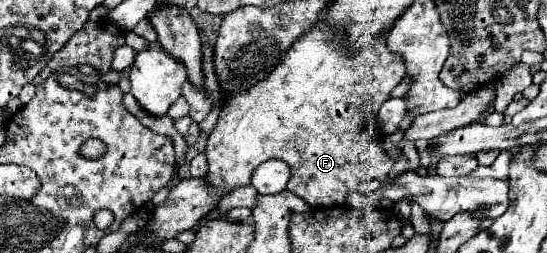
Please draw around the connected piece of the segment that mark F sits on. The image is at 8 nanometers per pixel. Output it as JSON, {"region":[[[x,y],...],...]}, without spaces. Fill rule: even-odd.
{"region":[[[319,21],[309,33],[305,33],[283,65],[273,69],[273,75],[265,83],[257,83],[253,91],[227,99],[221,107],[221,117],[211,131],[205,147],[207,157],[207,181],[217,189],[217,195],[225,197],[231,191],[249,185],[257,165],[269,159],[281,159],[291,167],[291,179],[287,191],[295,193],[311,207],[337,207],[345,203],[349,191],[355,191],[363,181],[371,179],[371,171],[389,157],[381,151],[381,127],[377,125],[379,107],[389,99],[389,93],[401,83],[405,67],[397,55],[385,49],[385,35],[381,35],[373,49],[353,53],[347,49],[343,35],[333,33],[327,23]]]}

